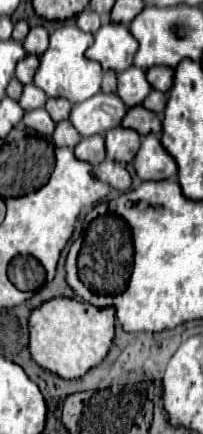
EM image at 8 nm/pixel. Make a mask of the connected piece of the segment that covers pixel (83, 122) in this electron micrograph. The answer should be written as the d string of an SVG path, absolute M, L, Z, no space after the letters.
M98 92L96 96L74 104L70 112L70 122L80 132L80 136L94 136L104 134L110 128L120 126L126 114L124 102L116 94Z

